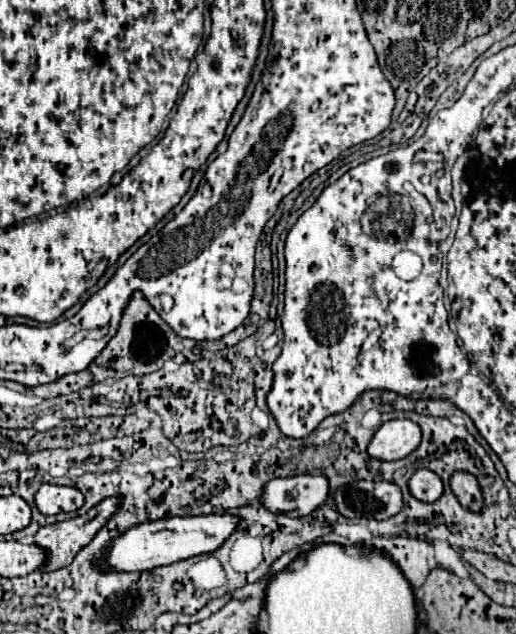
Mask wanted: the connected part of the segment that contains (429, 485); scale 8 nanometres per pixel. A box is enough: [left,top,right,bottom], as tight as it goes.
[410,469,444,503]

